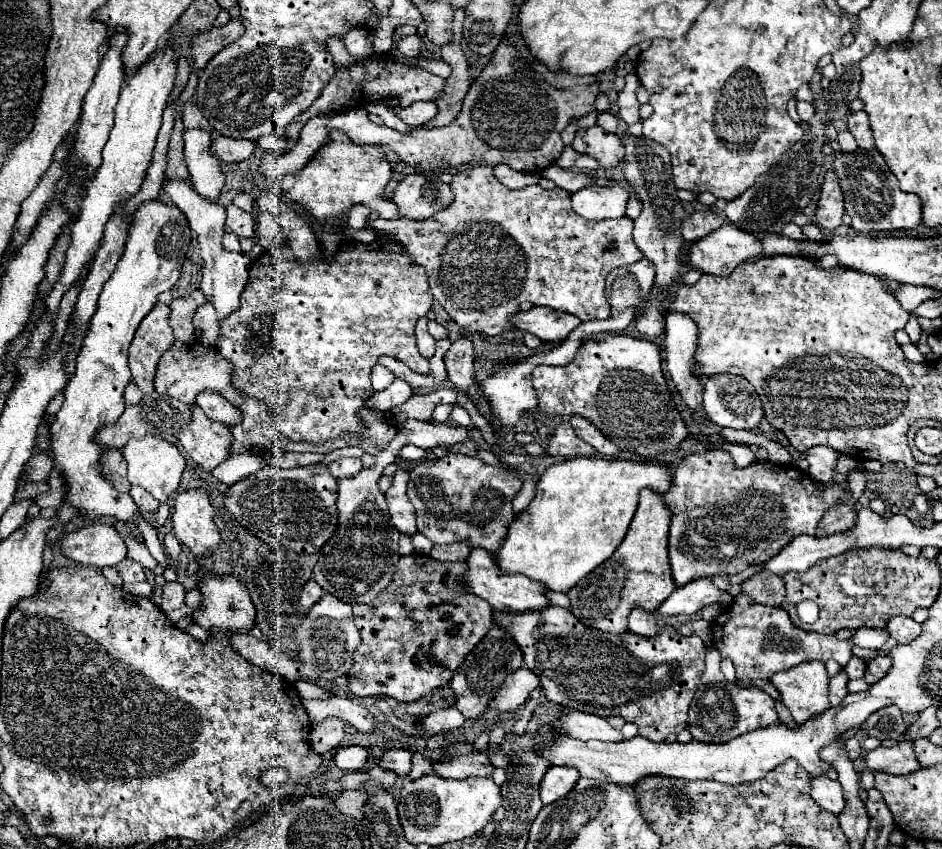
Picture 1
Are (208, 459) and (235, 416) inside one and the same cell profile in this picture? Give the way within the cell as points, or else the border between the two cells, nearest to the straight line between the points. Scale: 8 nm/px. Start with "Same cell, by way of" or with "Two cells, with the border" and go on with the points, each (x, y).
Two cells, with the border (195, 403), (204, 411), (208, 418), (223, 422), (229, 427)

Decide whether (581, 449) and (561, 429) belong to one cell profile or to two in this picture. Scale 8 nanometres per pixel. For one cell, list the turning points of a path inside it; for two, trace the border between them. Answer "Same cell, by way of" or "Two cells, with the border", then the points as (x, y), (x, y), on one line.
Same cell, by way of (569, 443)

